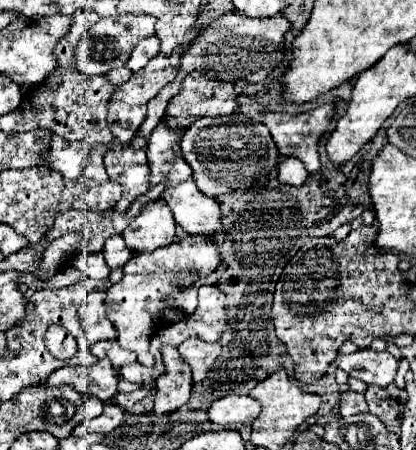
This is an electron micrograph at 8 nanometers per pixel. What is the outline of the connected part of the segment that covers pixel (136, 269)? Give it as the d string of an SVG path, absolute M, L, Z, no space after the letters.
M185 237L181 241L175 241L171 247L155 249L153 253L145 255L133 255L131 261L123 267L123 279L107 289L105 299L105 311L107 319L115 325L119 337L119 345L135 351L137 361L143 365L153 365L153 355L149 353L151 339L163 329L165 325L159 325L163 321L165 307L171 307L171 301L167 295L179 291L179 287L173 283L177 279L197 275L207 277L211 275L221 263L219 247L211 239L199 239L199 237Z

